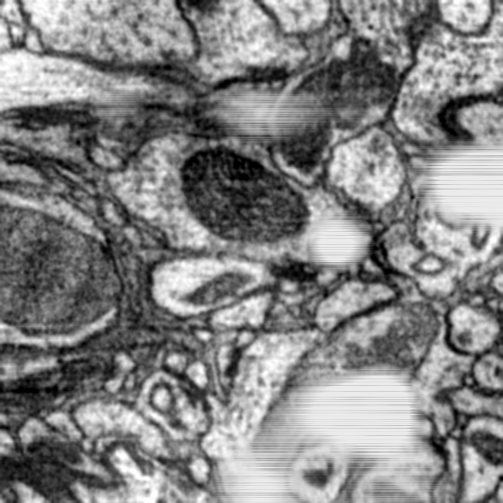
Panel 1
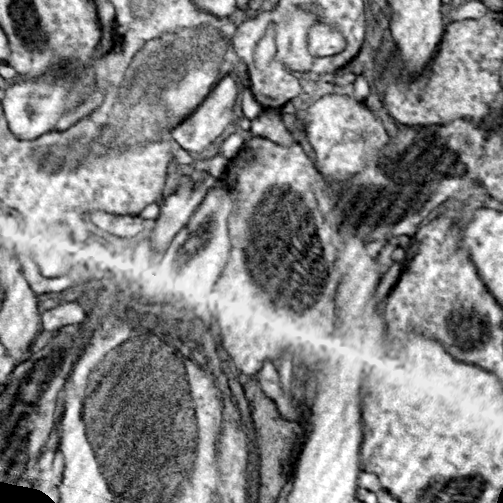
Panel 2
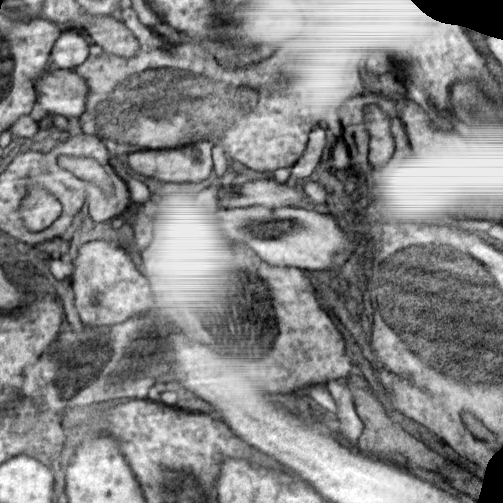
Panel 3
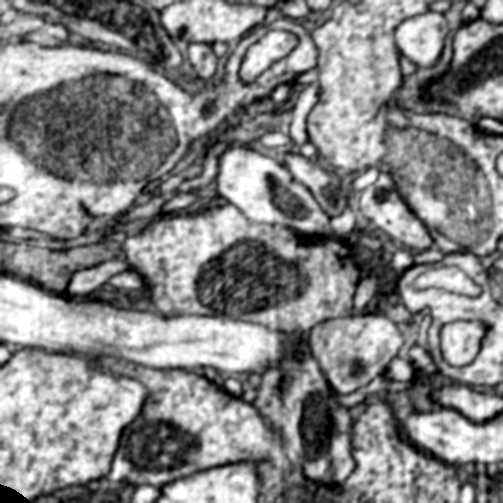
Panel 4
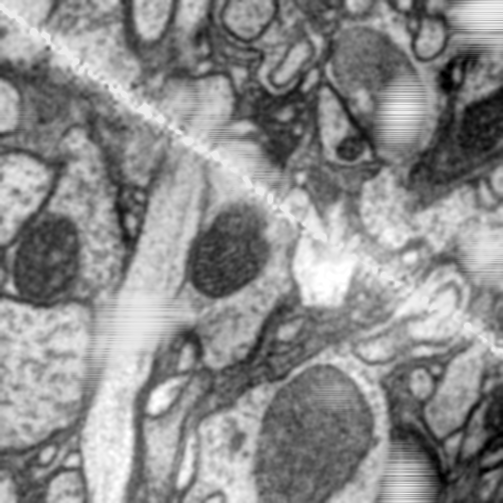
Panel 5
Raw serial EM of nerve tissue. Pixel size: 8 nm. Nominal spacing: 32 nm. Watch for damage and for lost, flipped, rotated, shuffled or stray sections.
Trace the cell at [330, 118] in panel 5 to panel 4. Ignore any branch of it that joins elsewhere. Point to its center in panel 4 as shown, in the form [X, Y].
[380, 203]

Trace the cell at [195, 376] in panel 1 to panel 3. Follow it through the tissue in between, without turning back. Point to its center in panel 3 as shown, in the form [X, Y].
[341, 158]

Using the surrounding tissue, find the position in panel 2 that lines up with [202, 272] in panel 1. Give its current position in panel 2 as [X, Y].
[201, 272]

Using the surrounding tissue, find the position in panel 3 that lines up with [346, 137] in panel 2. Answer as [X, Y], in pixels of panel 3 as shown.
[106, 286]

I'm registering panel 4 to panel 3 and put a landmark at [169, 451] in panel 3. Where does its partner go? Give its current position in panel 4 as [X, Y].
[197, 425]

